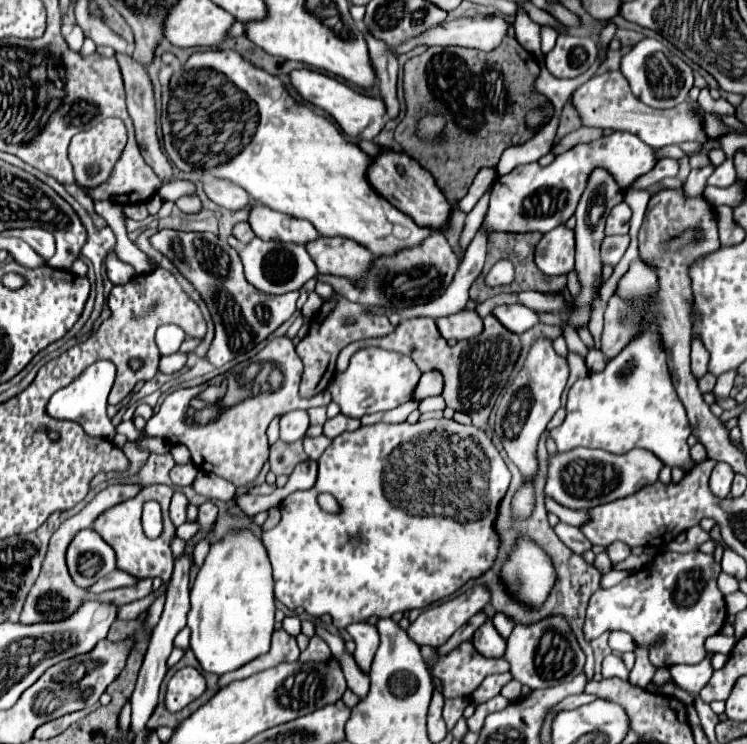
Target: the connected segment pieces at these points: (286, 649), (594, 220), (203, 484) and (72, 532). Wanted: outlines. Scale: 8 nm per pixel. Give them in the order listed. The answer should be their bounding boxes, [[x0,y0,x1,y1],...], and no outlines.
[[218,630,300,688],[568,166,624,326],[192,472,234,500],[20,484,152,624]]

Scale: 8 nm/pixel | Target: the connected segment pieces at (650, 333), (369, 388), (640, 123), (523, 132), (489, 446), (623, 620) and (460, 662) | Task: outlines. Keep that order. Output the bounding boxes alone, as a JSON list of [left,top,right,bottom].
[[552,258,694,472],[328,348,422,418],[572,72,712,148],[394,40,550,200],[262,418,510,630],[584,552,726,668],[420,640,508,698]]

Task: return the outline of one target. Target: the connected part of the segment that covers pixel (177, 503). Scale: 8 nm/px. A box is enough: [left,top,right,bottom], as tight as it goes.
[170,492,188,526]

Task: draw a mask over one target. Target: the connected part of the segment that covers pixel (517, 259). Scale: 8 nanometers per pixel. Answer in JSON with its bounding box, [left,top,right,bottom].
[470,232,566,302]

